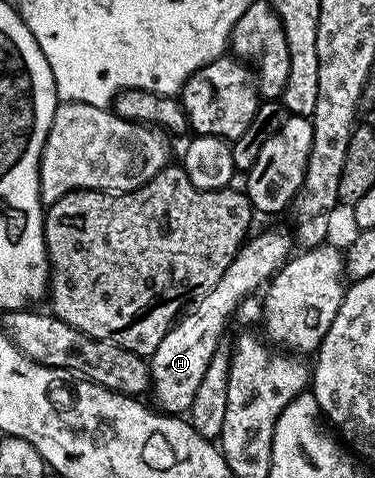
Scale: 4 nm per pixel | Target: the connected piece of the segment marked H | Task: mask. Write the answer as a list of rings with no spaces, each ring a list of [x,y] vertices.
[[[263,231],[260,235],[252,234],[239,248],[235,259],[225,269],[221,281],[209,289],[186,313],[180,314],[178,320],[161,337],[161,345],[149,356],[151,368],[151,385],[154,406],[169,414],[186,416],[193,405],[193,397],[204,380],[205,369],[213,358],[219,343],[224,342],[227,322],[231,314],[239,307],[242,299],[247,299],[255,290],[262,288],[276,271],[280,271],[293,251],[293,239],[283,231]]]

